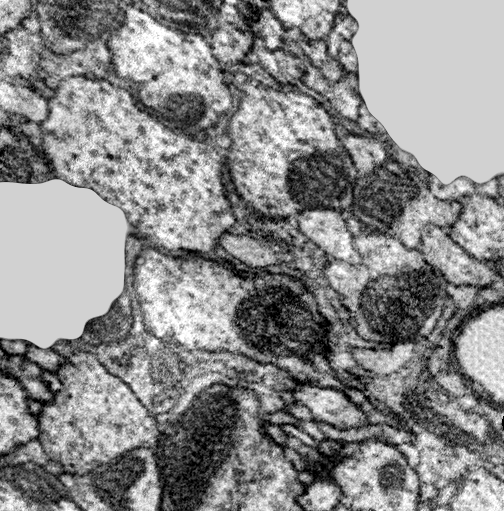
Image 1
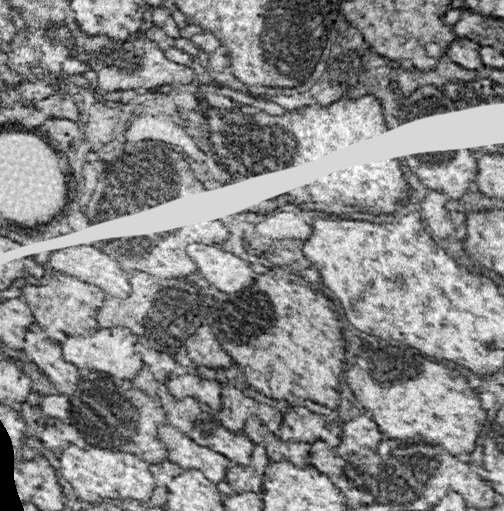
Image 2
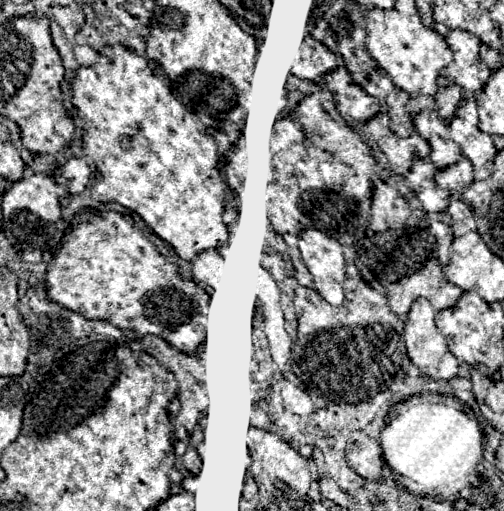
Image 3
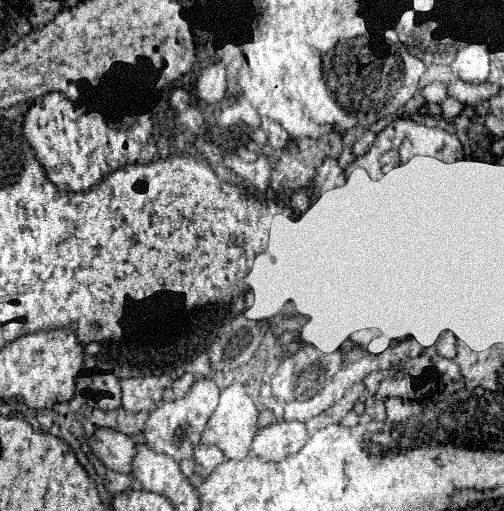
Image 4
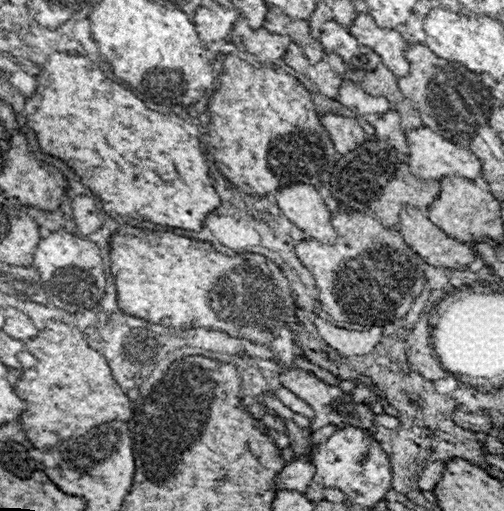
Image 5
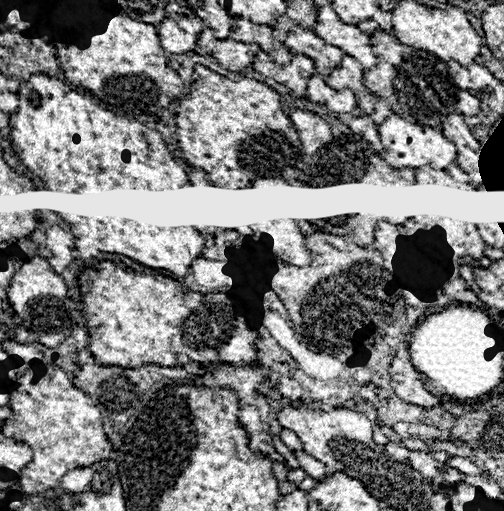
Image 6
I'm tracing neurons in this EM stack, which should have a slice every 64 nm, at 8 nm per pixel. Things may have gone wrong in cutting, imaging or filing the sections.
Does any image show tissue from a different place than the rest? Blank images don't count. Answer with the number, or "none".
4

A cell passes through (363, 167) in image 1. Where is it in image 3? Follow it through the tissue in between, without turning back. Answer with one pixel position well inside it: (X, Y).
(390, 212)

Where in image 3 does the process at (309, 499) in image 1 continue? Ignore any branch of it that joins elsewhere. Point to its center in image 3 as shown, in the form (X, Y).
(182, 507)

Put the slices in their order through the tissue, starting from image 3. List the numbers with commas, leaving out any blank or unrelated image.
3, 6, 2, 5, 1

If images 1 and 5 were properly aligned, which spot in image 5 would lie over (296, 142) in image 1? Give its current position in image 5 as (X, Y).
(277, 122)

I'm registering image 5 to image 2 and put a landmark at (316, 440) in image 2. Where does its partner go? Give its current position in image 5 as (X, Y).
(256, 29)

